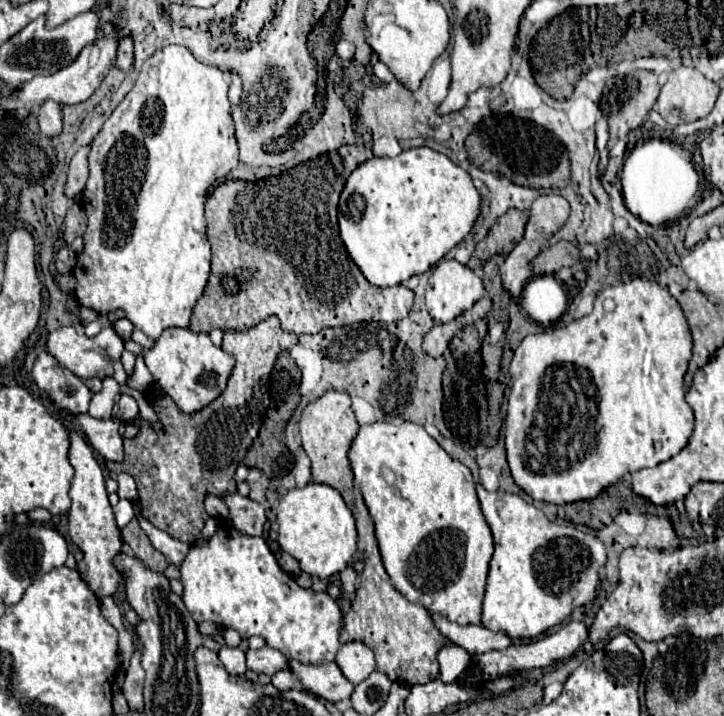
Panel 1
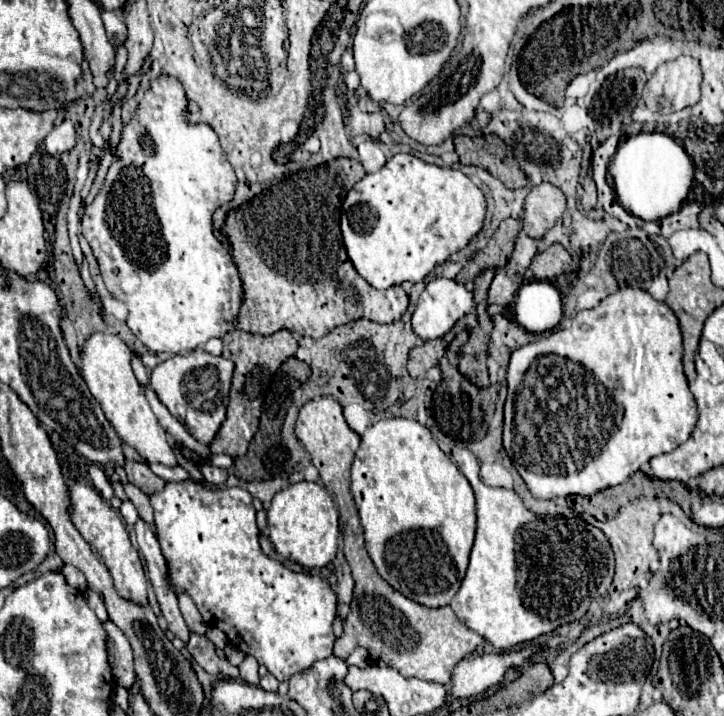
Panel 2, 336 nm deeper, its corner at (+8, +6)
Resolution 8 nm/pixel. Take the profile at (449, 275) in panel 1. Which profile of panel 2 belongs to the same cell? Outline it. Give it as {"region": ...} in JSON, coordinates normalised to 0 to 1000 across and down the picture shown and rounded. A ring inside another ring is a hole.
{"region":[[[602,388],[588,397],[586,408],[580,411],[575,436],[569,439],[569,461],[583,475],[605,475],[610,472],[638,441],[644,441],[655,430],[652,408],[646,408],[638,397],[630,397],[619,388]]]}

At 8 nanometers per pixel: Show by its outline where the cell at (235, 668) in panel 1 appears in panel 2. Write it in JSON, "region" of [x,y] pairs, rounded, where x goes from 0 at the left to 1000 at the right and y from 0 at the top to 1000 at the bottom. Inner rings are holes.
{"region":[[[340,916],[337,925],[334,925],[329,933],[331,933],[331,947],[334,947],[340,955],[356,958],[356,953],[359,953],[356,927],[354,927],[354,922],[348,922],[348,916]]]}

